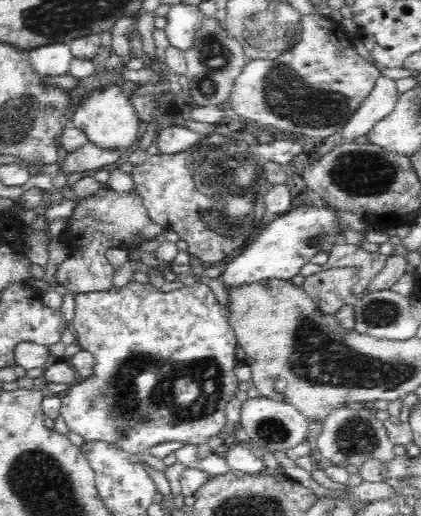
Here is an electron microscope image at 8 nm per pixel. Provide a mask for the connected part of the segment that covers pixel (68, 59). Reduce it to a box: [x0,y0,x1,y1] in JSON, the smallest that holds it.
[27,43,74,77]

